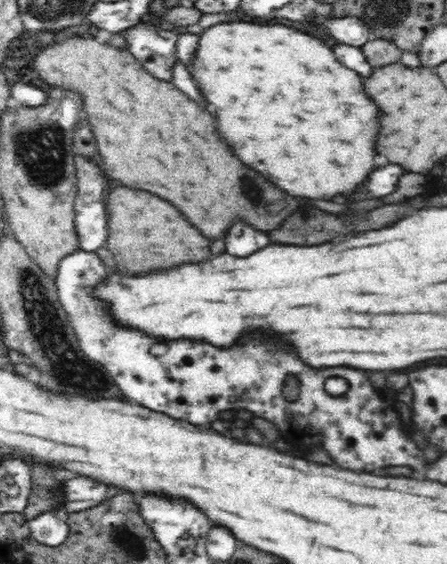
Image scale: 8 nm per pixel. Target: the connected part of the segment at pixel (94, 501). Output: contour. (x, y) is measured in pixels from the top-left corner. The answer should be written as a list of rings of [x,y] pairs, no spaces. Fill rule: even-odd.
[[[76,476],[72,480],[66,482],[66,494],[62,494],[62,504],[59,510],[61,512],[82,512],[88,508],[94,508],[95,505],[102,505],[102,500],[108,500],[112,498],[112,494],[116,492],[110,492],[110,488],[106,488],[106,484],[94,484],[94,480],[82,480],[82,476]]]

